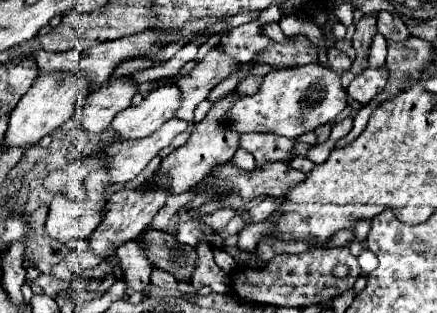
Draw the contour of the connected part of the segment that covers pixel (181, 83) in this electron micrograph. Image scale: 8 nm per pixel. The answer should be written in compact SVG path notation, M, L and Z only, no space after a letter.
M211 49L205 57L205 61L197 63L193 71L173 77L173 79L163 79L159 85L177 85L181 91L181 105L175 111L177 119L183 121L193 121L193 111L195 107L209 95L209 91L225 77L231 75L235 61L231 61L229 55L225 55L221 49Z

